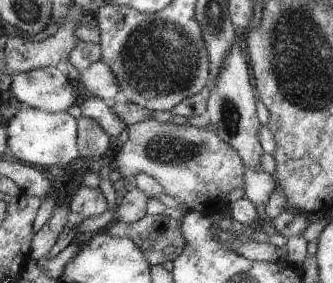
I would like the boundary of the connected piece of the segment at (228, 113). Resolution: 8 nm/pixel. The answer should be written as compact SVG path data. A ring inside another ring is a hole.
M241 31L239 41L225 62L220 75L212 77L212 81L209 83L206 92L208 97L207 112L210 116L210 123L216 125L220 137L243 157L245 167L259 171L262 157L265 154L263 144L260 142L260 131L263 126L260 125L258 111L256 111L259 96L256 95L257 90L253 85L251 66L244 47L245 32L247 31Z

